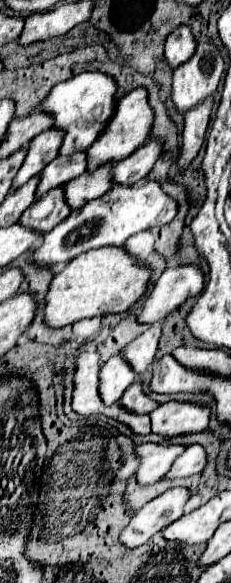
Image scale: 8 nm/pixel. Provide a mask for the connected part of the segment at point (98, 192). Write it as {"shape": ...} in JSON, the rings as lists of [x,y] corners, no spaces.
{"shape":[[[106,162],[92,172],[84,172],[66,184],[66,198],[72,208],[90,202],[90,198],[100,198],[110,190],[114,178],[114,162]]]}

